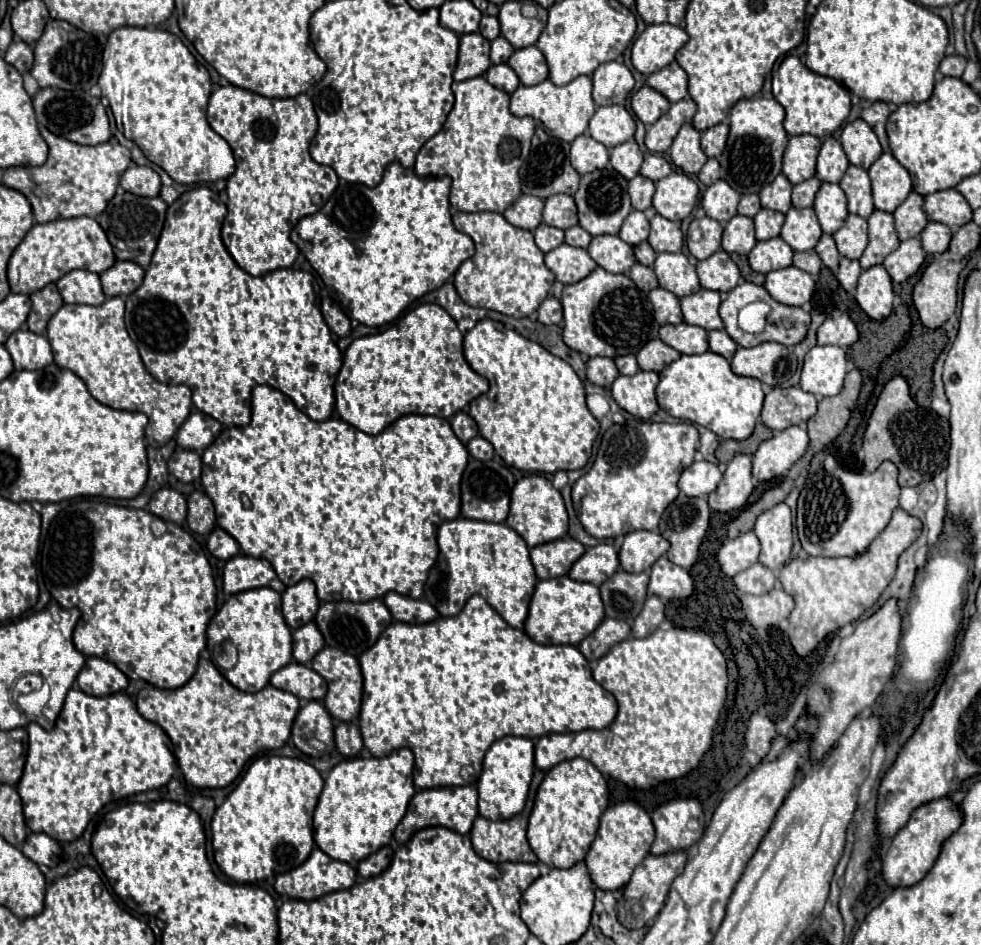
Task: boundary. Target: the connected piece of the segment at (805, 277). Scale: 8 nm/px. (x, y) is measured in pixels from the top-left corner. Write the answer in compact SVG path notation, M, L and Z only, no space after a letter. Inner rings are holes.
M787 266L781 270L773 270L767 274L765 288L777 302L789 304L789 306L803 306L811 300L815 290L815 280L811 274Z

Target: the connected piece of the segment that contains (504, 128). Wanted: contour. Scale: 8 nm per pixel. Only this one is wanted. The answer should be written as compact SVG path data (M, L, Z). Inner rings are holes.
M469 78L463 82L453 82L455 104L449 112L439 134L429 138L417 154L415 172L417 176L451 176L451 206L461 212L505 212L521 196L519 168L529 154L529 144L535 132L535 120L531 116L517 118L509 112L509 94L491 86L485 78Z

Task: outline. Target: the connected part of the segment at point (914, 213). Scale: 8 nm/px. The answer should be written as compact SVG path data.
M911 192L909 198L893 212L893 216L895 216L895 228L899 234L899 240L919 236L929 222L923 210L923 196L917 192Z

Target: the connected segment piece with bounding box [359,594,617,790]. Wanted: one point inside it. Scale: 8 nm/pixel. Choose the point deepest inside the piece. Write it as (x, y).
(448, 689)

